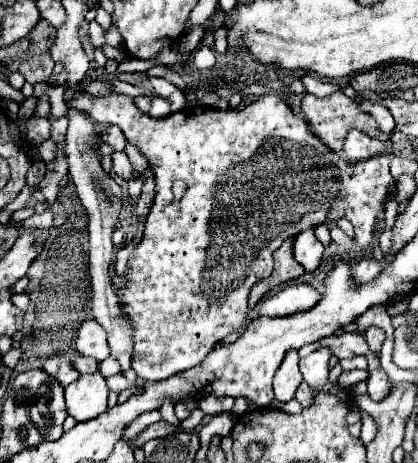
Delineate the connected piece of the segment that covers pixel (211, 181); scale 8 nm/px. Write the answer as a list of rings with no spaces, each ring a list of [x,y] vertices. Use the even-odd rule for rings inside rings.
[[[86,91],[80,93],[64,93],[64,99],[72,97],[72,109],[80,109],[82,113],[86,113],[88,117],[92,117],[96,123],[104,123],[104,125],[118,125],[126,137],[128,143],[136,145],[140,149],[140,153],[146,157],[152,173],[154,173],[154,181],[156,181],[156,197],[152,203],[152,209],[146,217],[144,223],[144,237],[140,241],[140,245],[132,251],[130,259],[128,259],[128,271],[126,271],[126,279],[128,283],[124,287],[120,287],[120,305],[122,305],[122,313],[128,319],[130,327],[132,327],[132,341],[134,341],[134,351],[132,351],[132,369],[136,371],[136,375],[144,381],[164,381],[176,373],[182,373],[194,365],[198,365],[206,353],[218,345],[224,337],[228,337],[232,331],[240,333],[246,327],[246,317],[248,317],[248,293],[252,289],[254,283],[258,283],[264,277],[270,277],[272,269],[274,269],[274,261],[272,255],[274,251],[286,241],[296,237],[298,233],[302,233],[304,229],[314,229],[318,225],[326,225],[326,223],[336,223],[338,219],[348,219],[354,229],[356,229],[356,241],[358,247],[362,251],[368,251],[374,247],[374,231],[376,231],[376,221],[382,219],[384,215],[384,203],[396,193],[396,179],[390,175],[390,159],[388,155],[376,155],[372,159],[366,161],[348,161],[342,159],[338,153],[334,153],[332,149],[328,149],[324,143],[320,143],[320,139],[314,137],[314,133],[308,129],[308,123],[304,119],[300,119],[298,115],[292,113],[292,109],[278,97],[278,95],[262,95],[258,101],[246,105],[240,111],[220,111],[220,109],[212,109],[212,107],[204,107],[204,105],[194,105],[194,107],[186,107],[178,113],[172,113],[164,119],[152,119],[146,113],[142,113],[134,99],[128,95],[110,95],[110,97],[90,97]],[[176,179],[184,179],[188,183],[188,191],[186,195],[180,199],[178,203],[178,217],[176,219],[168,219],[164,217],[164,205],[174,201],[174,193],[172,193],[172,183]]]

